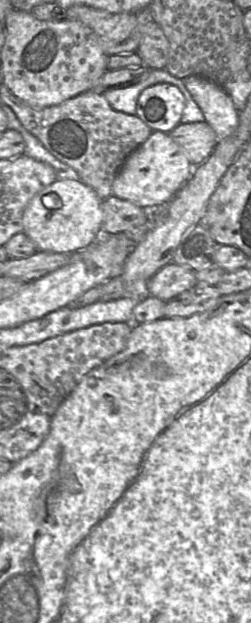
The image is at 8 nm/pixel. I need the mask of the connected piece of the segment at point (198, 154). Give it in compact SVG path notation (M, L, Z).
M205 121L179 124L169 135L194 168L208 159L219 142L215 131Z

